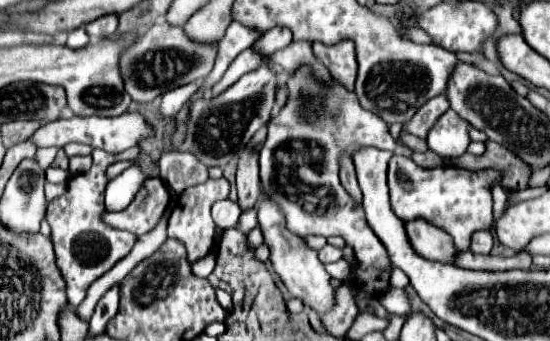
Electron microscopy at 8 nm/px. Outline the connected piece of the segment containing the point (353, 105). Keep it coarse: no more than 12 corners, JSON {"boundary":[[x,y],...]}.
{"boundary":[[309,64],[259,152],[289,232],[345,238],[357,288],[389,286],[387,250],[341,186],[365,146],[411,156],[377,114]]}

